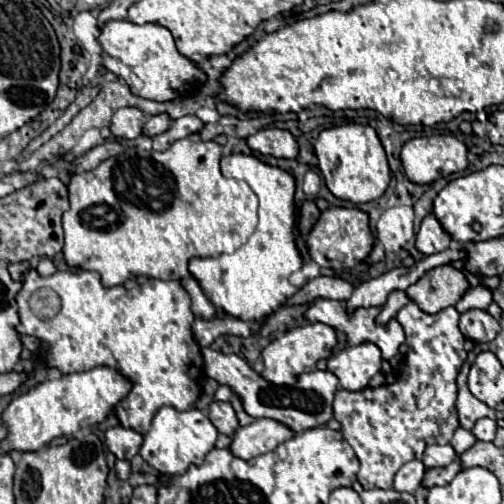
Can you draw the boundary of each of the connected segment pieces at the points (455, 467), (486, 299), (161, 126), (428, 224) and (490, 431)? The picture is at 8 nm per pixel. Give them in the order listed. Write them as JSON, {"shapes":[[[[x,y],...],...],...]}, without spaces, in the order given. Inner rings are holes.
{"shapes":[[[[453,461],[453,463],[447,465],[447,467],[427,469],[427,471],[425,471],[425,477],[423,477],[423,481],[421,481],[421,485],[427,487],[427,489],[431,489],[431,487],[435,487],[435,485],[447,485],[459,471],[461,471],[459,461]]],[[[477,285],[477,287],[467,289],[467,293],[459,299],[455,309],[459,313],[465,313],[469,309],[487,309],[491,305],[491,301],[493,301],[491,289],[485,287],[485,285]]],[[[167,113],[151,115],[151,117],[147,119],[147,123],[145,123],[145,133],[147,133],[149,137],[155,137],[155,135],[167,131],[167,129],[169,129],[169,123],[171,123],[171,119],[169,119]]],[[[427,215],[417,233],[417,249],[425,255],[433,255],[449,249],[449,243],[451,243],[451,237],[435,219],[435,215]]],[[[479,419],[473,427],[473,435],[479,439],[479,441],[493,441],[495,439],[495,431],[497,431],[497,423],[493,419]]]]}

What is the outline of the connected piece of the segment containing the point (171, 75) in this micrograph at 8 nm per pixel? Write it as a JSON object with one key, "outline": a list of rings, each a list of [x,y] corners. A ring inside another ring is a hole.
{"outline":[[[127,19],[107,21],[99,29],[97,41],[103,47],[101,53],[103,67],[115,73],[119,79],[123,79],[131,89],[131,93],[137,97],[153,101],[169,101],[175,97],[173,91],[185,91],[193,87],[197,81],[205,81],[205,73],[177,51],[173,35],[161,25],[155,23],[137,25]]]}

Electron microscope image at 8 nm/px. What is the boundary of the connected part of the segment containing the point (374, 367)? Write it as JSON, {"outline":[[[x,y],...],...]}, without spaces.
{"outline":[[[361,343],[357,347],[345,347],[327,361],[327,371],[331,371],[343,389],[359,391],[369,385],[369,379],[379,373],[383,363],[379,347],[373,343]]]}

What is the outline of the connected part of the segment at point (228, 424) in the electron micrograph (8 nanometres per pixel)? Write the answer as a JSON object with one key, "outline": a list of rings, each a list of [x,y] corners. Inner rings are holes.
{"outline":[[[211,401],[209,405],[209,419],[223,435],[233,435],[239,427],[239,421],[235,417],[235,411],[229,401]]]}

